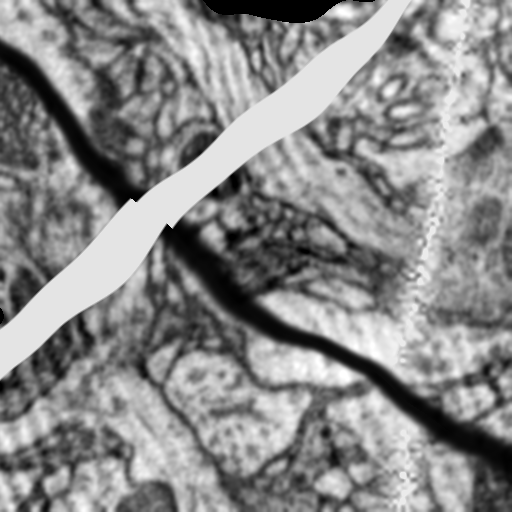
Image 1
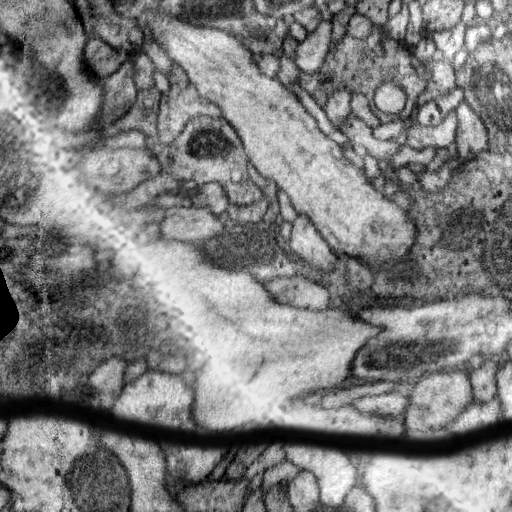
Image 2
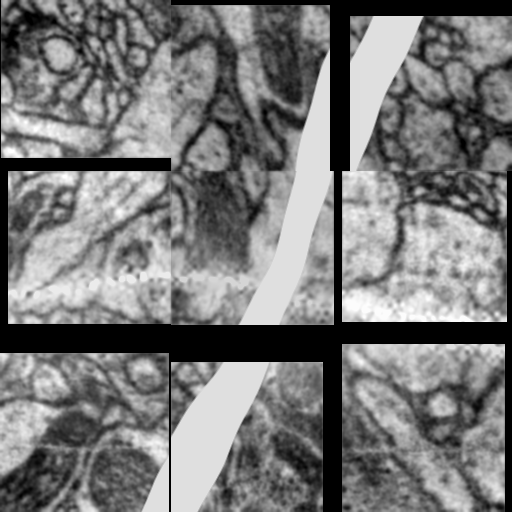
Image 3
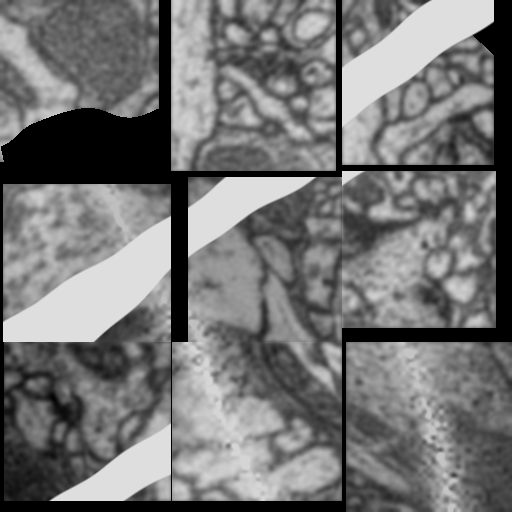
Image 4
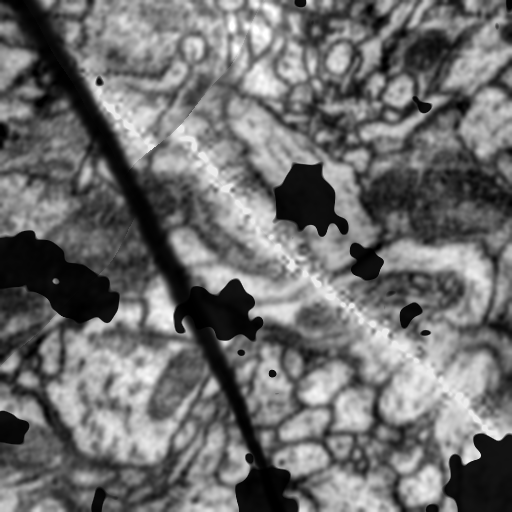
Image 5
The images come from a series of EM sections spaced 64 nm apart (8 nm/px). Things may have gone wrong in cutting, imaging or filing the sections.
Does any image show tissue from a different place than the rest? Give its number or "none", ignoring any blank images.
none

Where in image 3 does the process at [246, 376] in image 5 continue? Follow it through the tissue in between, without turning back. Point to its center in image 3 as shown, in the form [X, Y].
[391, 147]

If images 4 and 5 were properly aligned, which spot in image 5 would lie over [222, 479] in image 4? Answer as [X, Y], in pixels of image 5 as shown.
[336, 421]

